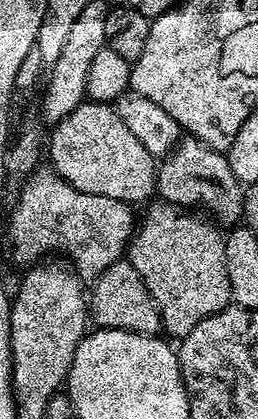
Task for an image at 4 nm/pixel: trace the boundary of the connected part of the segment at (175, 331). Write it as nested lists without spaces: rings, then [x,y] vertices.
[[[155,200],[147,208],[147,215],[144,218],[142,215],[135,233],[131,236],[125,258],[133,264],[133,268],[137,268],[137,276],[145,280],[145,288],[149,288],[149,296],[159,310],[162,329],[168,330],[172,339],[181,340],[189,332],[193,332],[193,328],[197,328],[201,320],[232,305],[229,271],[225,268],[225,234],[214,221],[206,217],[194,218],[191,215],[194,213],[184,212],[169,202]]]

